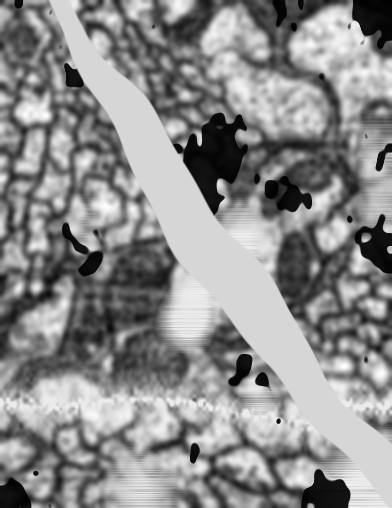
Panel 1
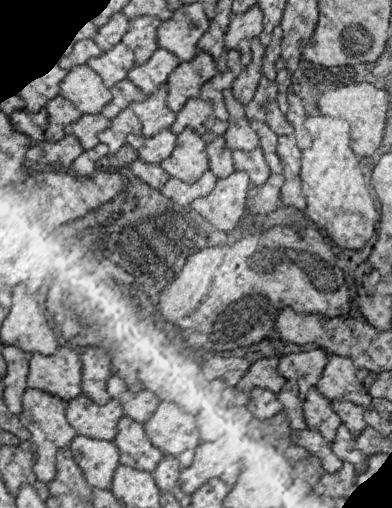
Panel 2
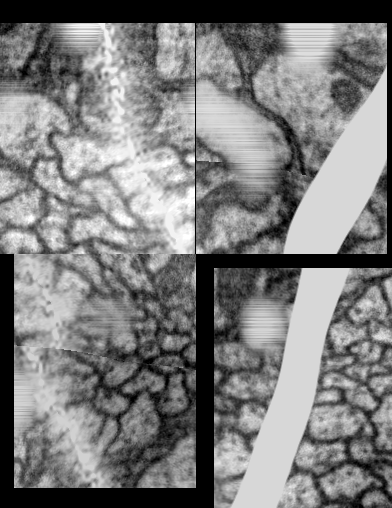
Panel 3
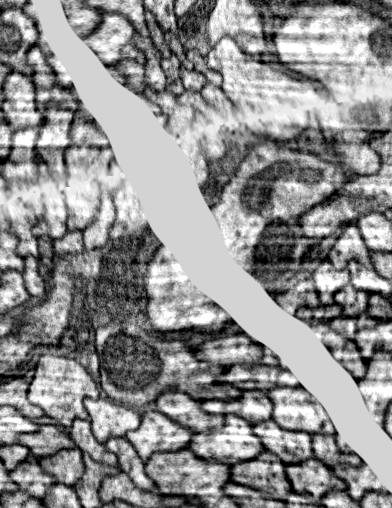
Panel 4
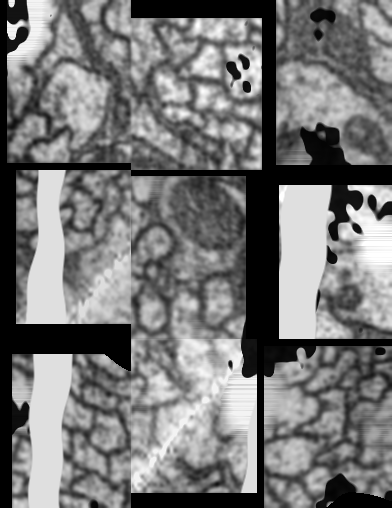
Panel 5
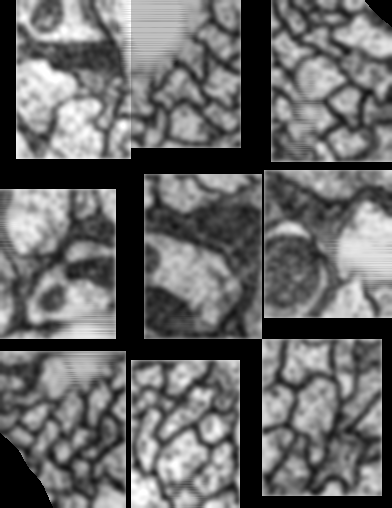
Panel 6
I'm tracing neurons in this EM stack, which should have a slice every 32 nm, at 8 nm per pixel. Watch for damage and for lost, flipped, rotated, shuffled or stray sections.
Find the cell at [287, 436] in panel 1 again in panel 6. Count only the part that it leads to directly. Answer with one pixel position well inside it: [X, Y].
[215, 476]

